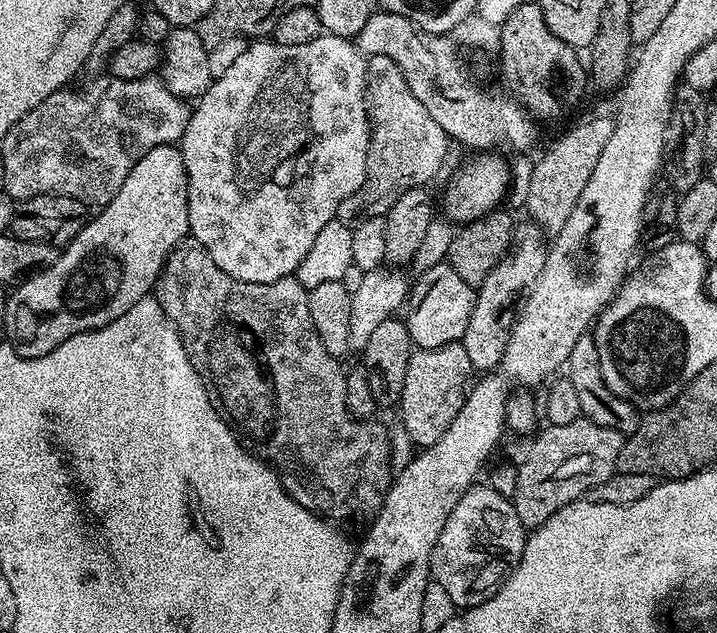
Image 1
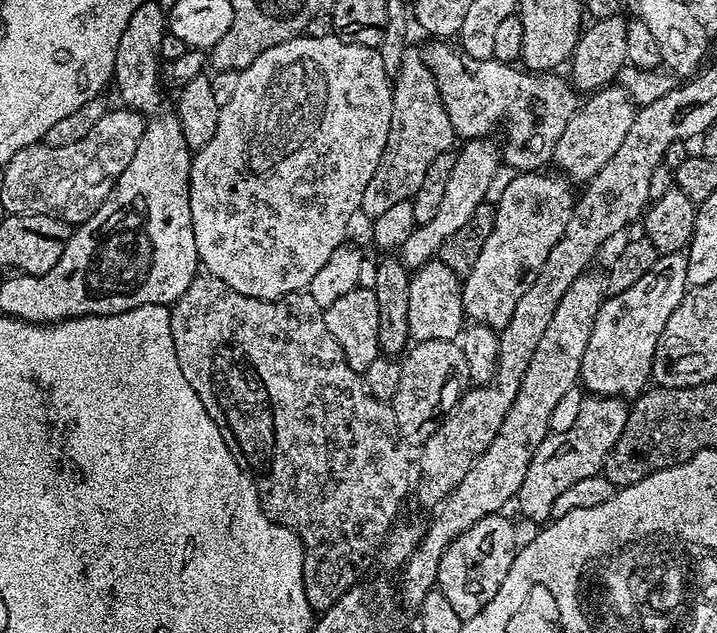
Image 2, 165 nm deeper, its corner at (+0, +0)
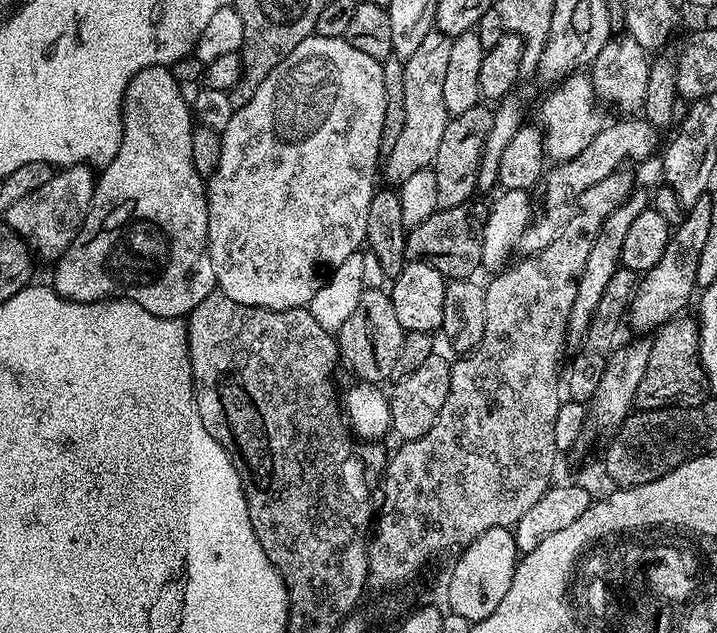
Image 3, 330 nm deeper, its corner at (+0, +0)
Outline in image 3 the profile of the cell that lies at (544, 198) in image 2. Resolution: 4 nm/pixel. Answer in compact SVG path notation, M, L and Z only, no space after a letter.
M620 118L617 124L609 123L604 127L596 135L594 142L590 142L590 146L586 146L586 150L578 154L578 158L559 161L553 167L556 169L552 173L549 171L543 181L544 201L541 204L539 201L538 211L517 242L515 251L520 252L521 257L526 257L546 250L546 246L550 246L550 242L554 242L554 238L558 238L562 230L566 230L566 225L576 212L576 203L580 195L590 190L594 182L602 182L602 178L610 178L610 174L621 171L627 165L624 163L628 159L646 159L656 148L656 136L658 136L657 129L652 127L650 121L643 118Z

